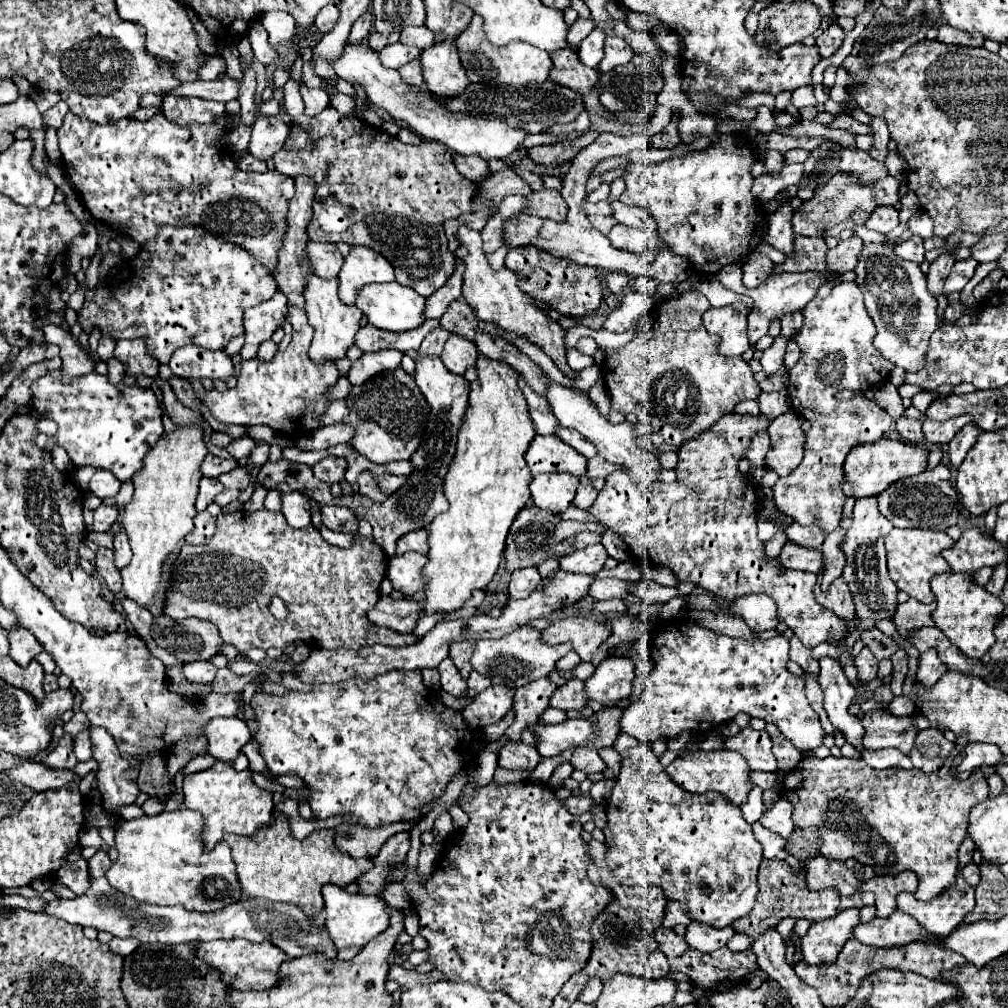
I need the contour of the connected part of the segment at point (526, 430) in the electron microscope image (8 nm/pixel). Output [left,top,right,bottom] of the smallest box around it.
[423,355,537,613]

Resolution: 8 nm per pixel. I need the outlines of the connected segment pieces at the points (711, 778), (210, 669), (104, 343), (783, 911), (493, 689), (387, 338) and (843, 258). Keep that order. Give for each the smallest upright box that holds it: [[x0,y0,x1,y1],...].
[[665,751,753,805],[183,661,217,683],[97,337,115,361],[733,859,839,939],[463,685,515,729],[355,319,439,353],[827,235,863,273]]

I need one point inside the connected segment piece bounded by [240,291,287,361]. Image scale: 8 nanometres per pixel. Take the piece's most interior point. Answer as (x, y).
(260, 322)

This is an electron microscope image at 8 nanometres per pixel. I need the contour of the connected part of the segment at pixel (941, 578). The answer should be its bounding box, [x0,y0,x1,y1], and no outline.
[931,571,1005,659]

